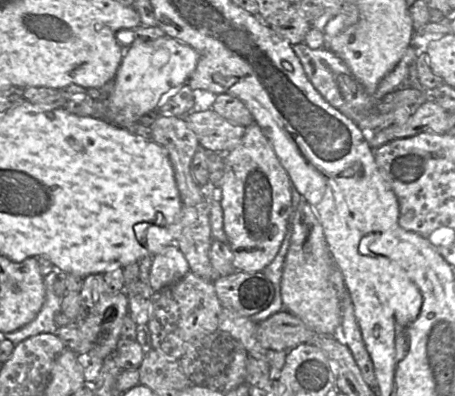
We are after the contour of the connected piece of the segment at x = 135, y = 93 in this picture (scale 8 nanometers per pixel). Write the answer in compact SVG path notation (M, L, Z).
M166 34L153 41L133 43L124 53L112 91L106 98L108 121L115 125L130 125L149 111L158 109L174 87L187 83L198 59L196 50Z

